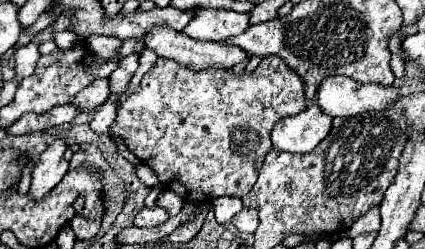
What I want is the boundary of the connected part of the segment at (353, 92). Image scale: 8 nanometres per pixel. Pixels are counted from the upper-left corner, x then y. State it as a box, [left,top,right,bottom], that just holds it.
[318,77,400,117]

